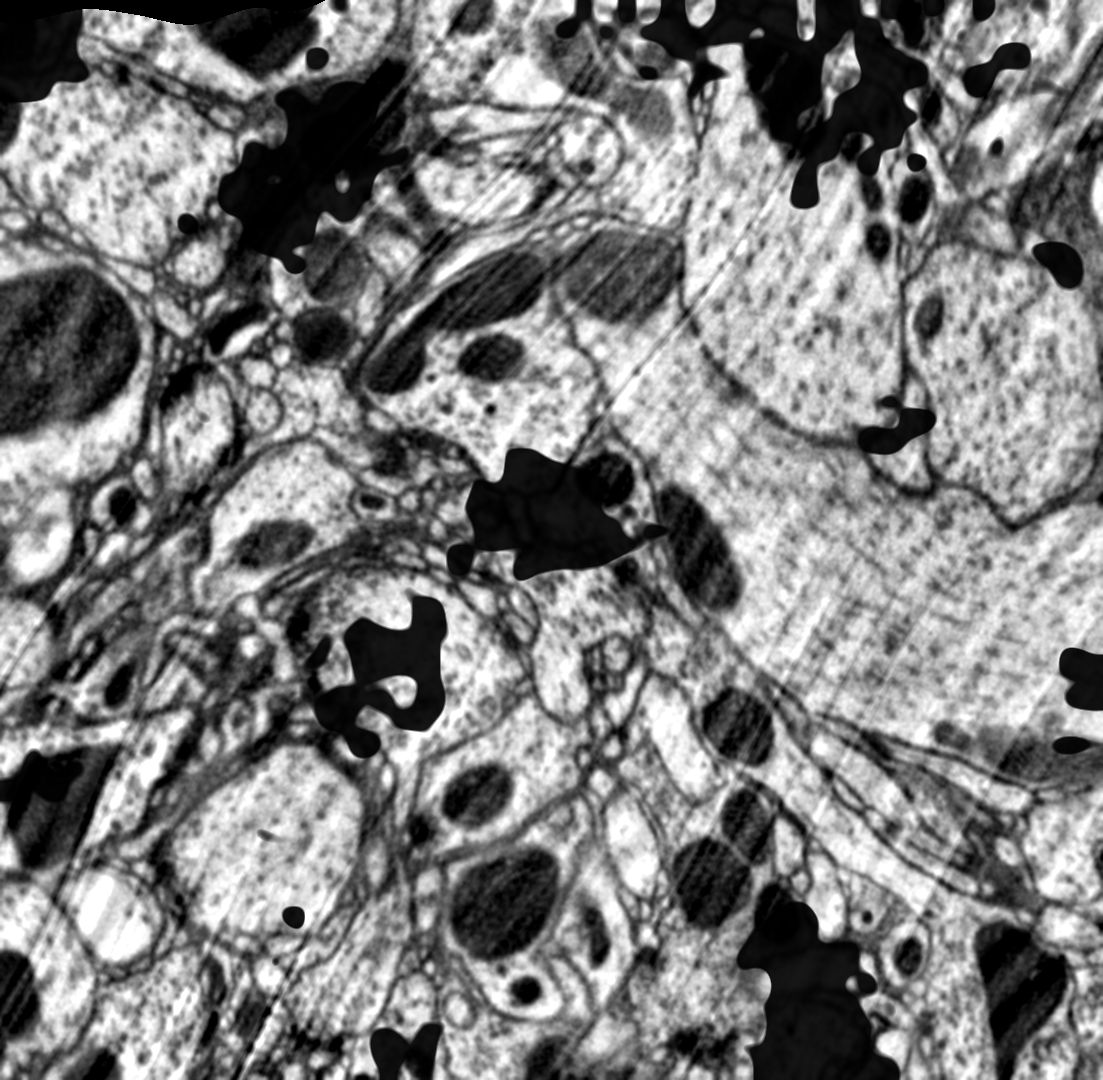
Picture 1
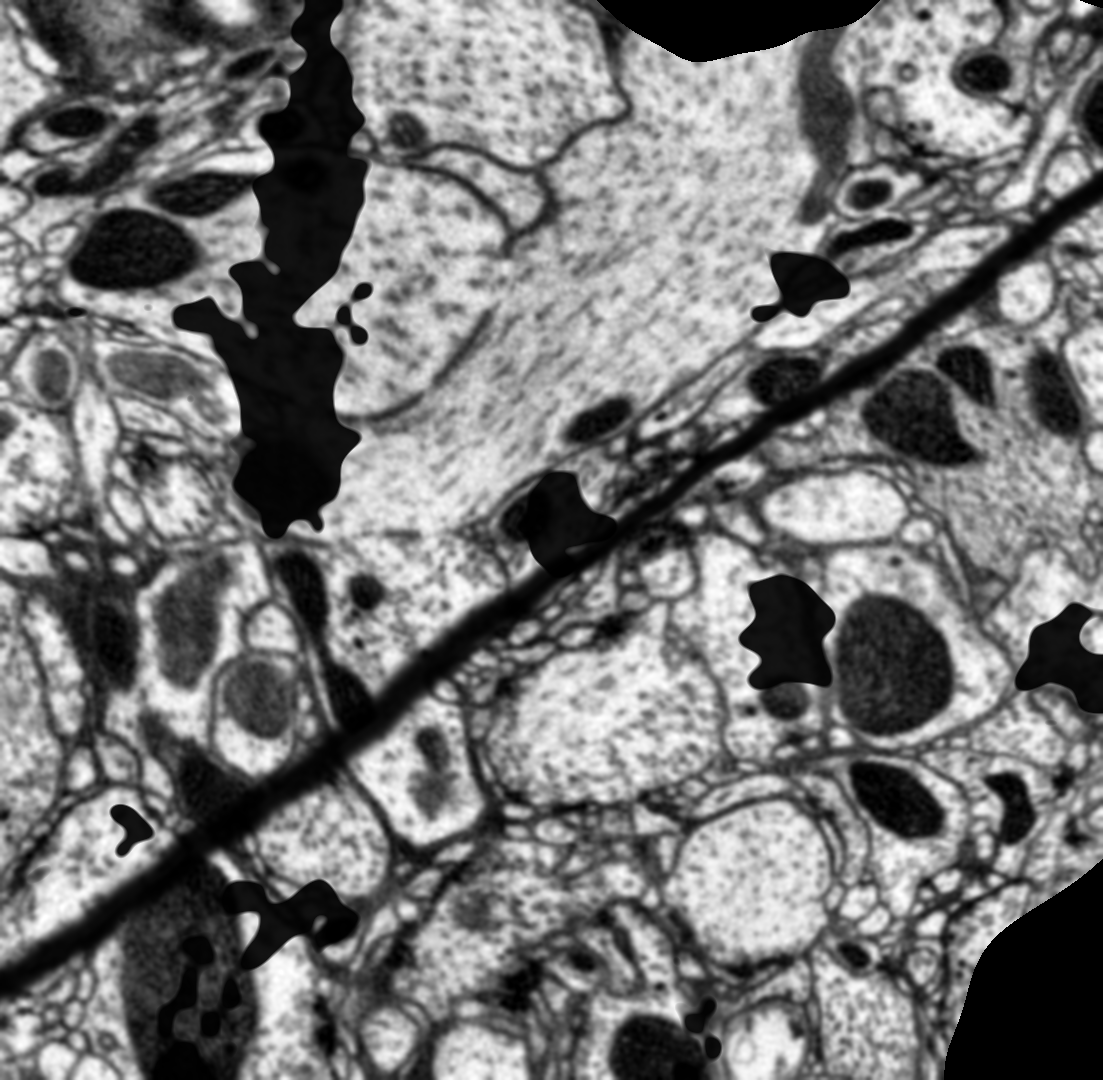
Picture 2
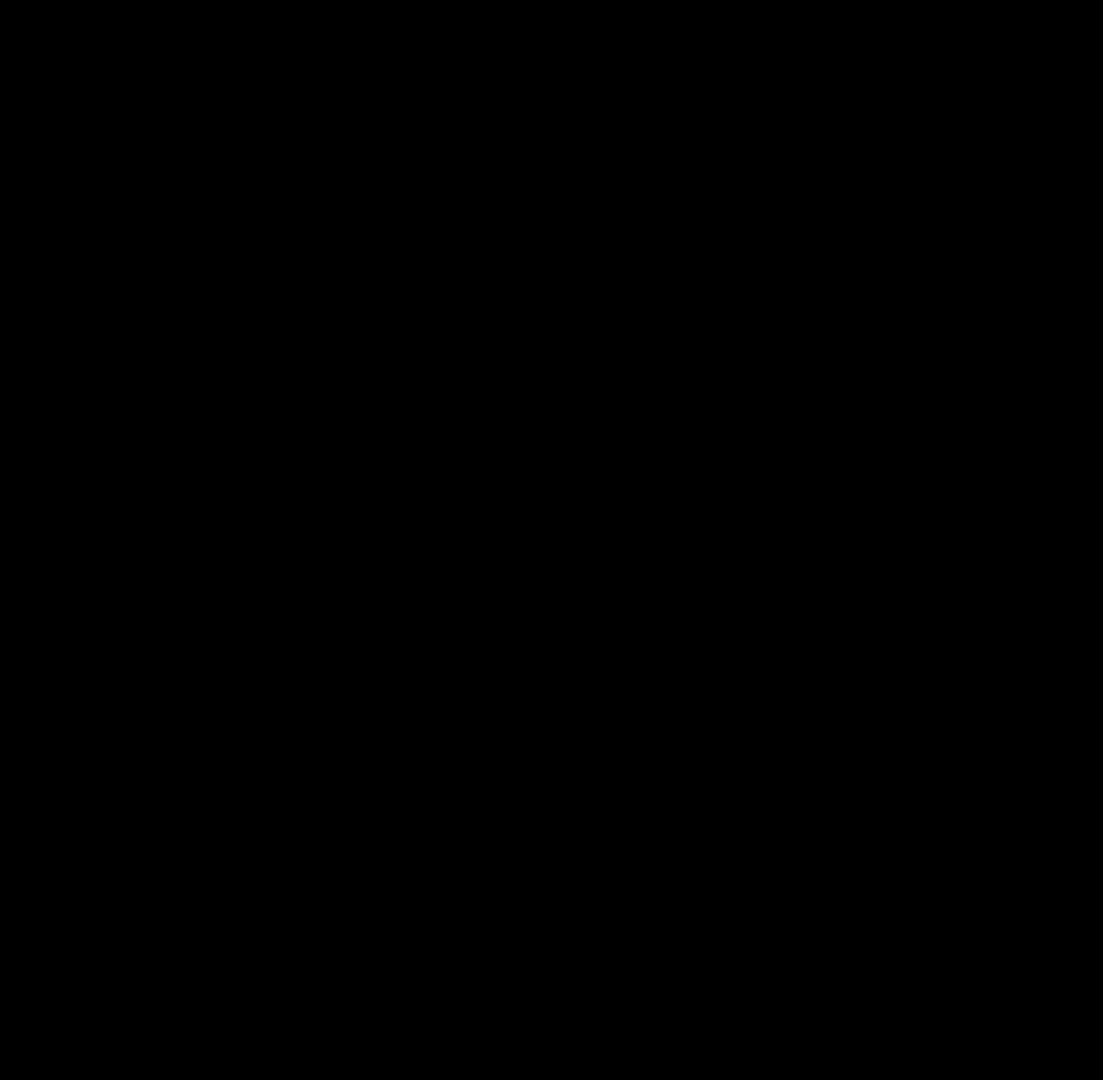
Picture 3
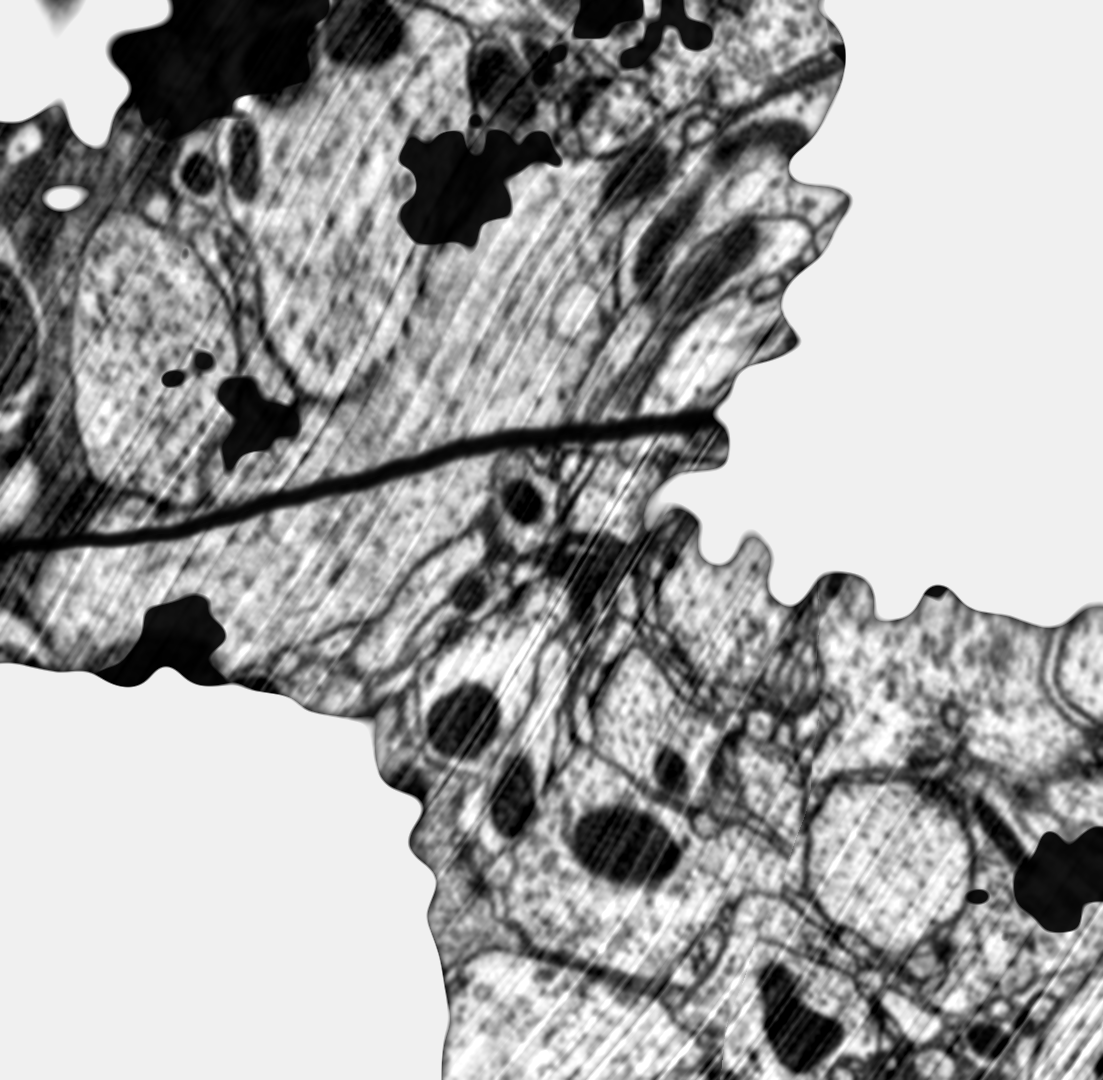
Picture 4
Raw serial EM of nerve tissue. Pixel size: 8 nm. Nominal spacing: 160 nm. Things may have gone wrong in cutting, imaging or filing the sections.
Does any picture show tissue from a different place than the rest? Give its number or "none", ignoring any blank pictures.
none

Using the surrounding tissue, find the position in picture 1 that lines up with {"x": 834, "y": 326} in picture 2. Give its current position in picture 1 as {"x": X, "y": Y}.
{"x": 810, "y": 764}

